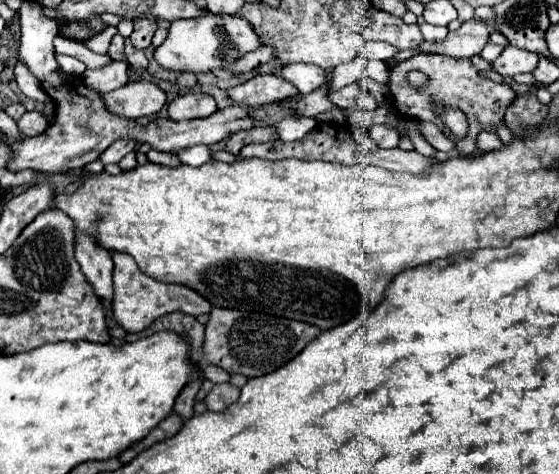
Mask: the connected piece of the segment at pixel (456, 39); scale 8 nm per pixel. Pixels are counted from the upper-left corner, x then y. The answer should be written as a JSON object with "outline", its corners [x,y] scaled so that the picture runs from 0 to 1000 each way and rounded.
{"outline":[[[835,44],[818,65],[807,65],[792,86],[785,86],[785,91],[757,86],[746,103],[750,103],[750,112],[767,112],[767,116],[846,120],[846,116],[860,112],[875,74],[886,61],[889,57],[878,44]]]}

